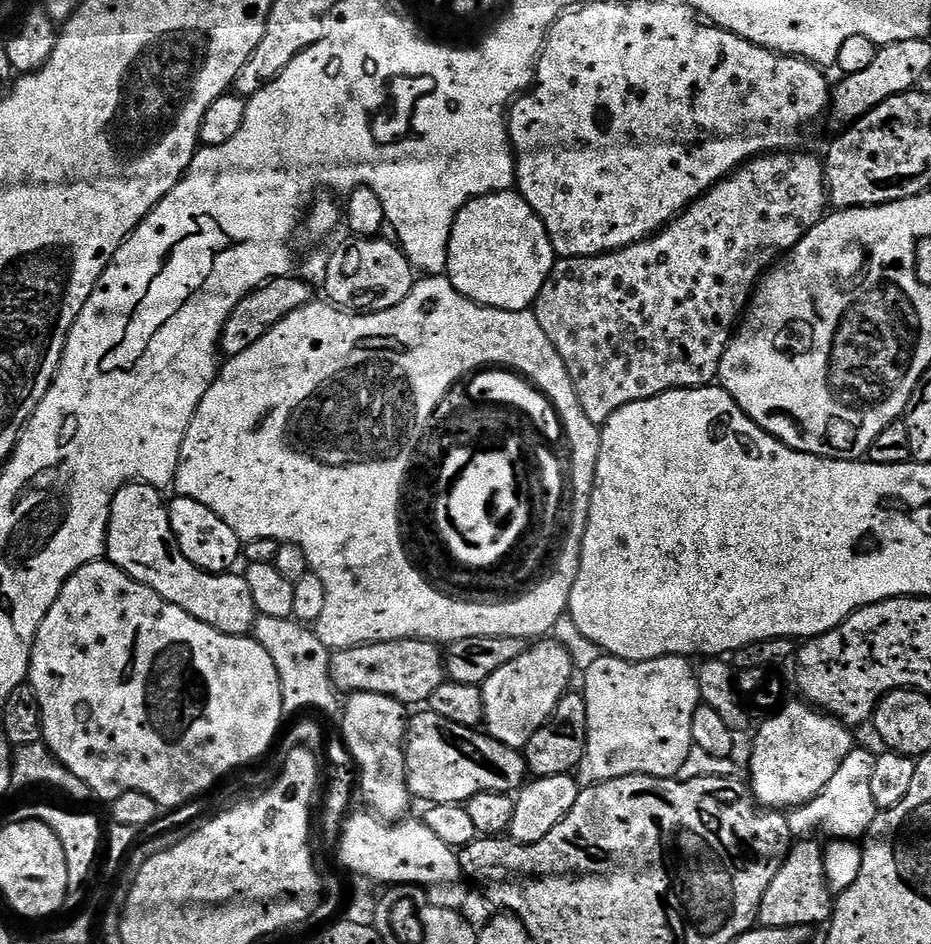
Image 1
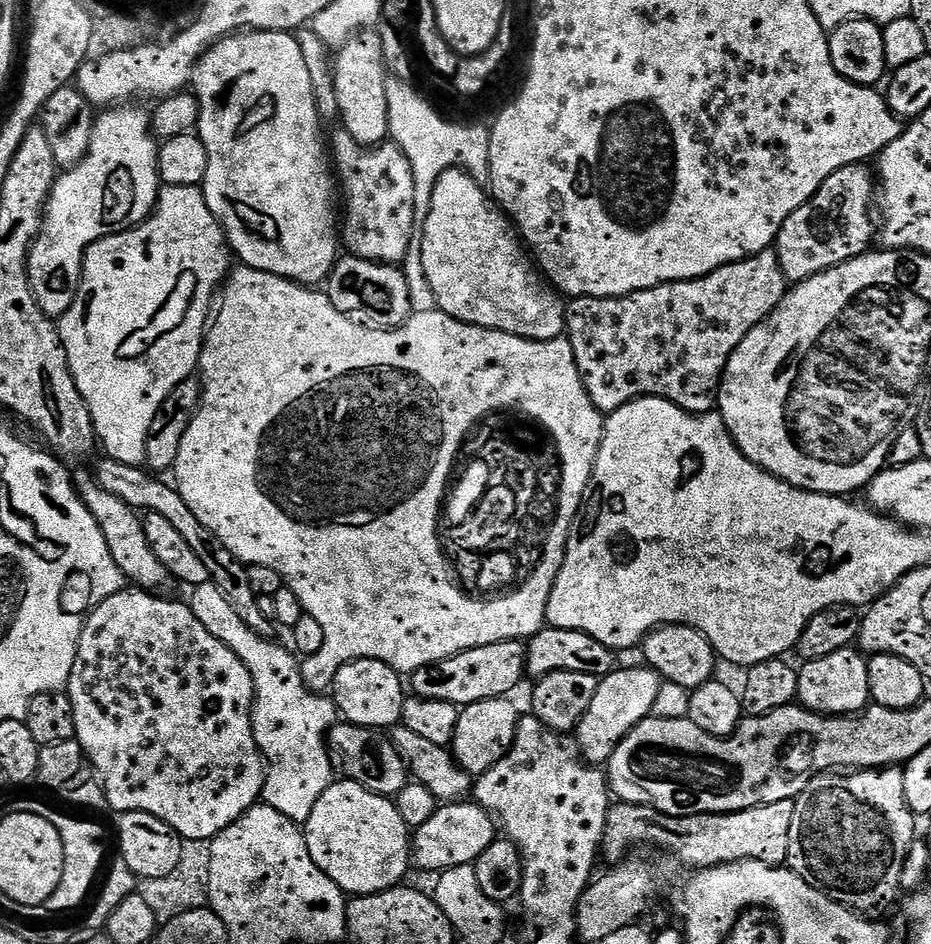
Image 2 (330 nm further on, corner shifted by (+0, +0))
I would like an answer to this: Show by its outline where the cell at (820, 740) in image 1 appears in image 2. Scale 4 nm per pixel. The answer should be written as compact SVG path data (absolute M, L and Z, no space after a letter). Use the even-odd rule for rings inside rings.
M855 647L843 648L834 654L826 654L826 658L801 663L796 700L799 707L818 712L821 716L850 716L865 711L870 704L870 678L865 653Z

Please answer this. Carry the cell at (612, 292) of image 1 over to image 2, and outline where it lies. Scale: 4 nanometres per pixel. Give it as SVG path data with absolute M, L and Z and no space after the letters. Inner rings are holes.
M765 250L753 252L744 260L735 260L734 263L726 264L705 276L699 276L696 280L671 280L669 284L659 284L641 292L631 292L625 296L577 296L569 299L564 309L566 338L574 350L574 358L578 362L578 374L586 386L586 394L590 394L590 402L594 402L598 411L607 414L618 410L623 404L628 404L637 396L660 396L663 400L674 402L687 412L707 414L713 411L718 404L717 389L720 387L724 368L728 365L729 358L742 342L742 338L746 338L746 334L750 334L750 330L754 330L754 326L762 323L776 309L789 287L789 281L784 278L784 271L778 262L775 251Z

